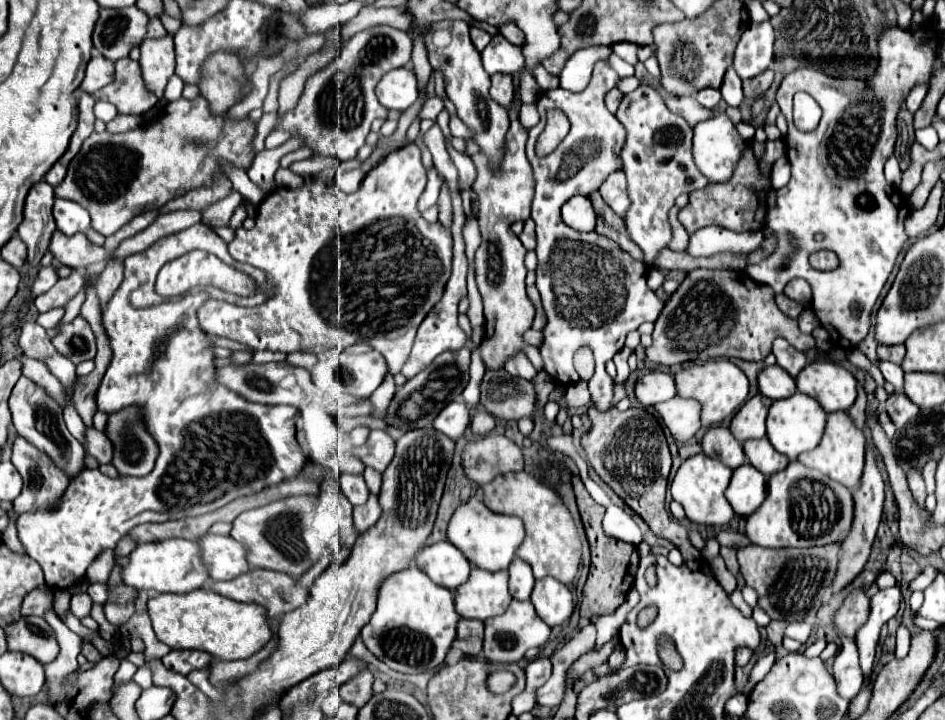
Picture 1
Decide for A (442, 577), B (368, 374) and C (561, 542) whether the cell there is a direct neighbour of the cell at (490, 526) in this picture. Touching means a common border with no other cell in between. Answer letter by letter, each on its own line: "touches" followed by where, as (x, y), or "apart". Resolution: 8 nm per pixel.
A: touches (460, 551)
B: apart
C: touches (508, 514)

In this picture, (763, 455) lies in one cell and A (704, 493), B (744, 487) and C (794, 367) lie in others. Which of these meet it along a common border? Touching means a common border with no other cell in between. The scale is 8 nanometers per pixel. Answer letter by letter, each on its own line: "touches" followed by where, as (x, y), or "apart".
A: apart
B: touches (757, 468)
C: apart

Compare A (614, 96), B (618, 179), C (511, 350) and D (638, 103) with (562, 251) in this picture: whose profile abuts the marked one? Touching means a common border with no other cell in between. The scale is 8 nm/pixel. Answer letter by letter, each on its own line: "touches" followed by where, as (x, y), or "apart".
A: touches (605, 103)
B: touches (608, 176)
C: touches (532, 173)
D: touches (621, 159)

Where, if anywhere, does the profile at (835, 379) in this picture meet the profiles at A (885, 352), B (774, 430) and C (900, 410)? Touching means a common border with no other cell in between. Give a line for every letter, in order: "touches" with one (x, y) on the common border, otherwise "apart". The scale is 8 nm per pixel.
A: apart
B: touches (815, 399)
C: apart

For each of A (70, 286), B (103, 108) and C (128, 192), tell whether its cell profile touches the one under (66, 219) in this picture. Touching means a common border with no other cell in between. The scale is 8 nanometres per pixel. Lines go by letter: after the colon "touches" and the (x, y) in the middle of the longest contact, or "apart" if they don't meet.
A: apart
B: apart
C: touches (78, 204)

